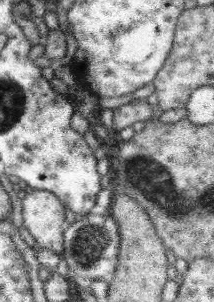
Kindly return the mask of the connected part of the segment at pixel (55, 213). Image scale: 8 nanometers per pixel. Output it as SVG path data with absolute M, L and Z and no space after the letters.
M28 190L27 195L21 199L21 205L23 223L35 238L37 245L62 256L63 232L67 223L66 207L59 198L51 192Z

